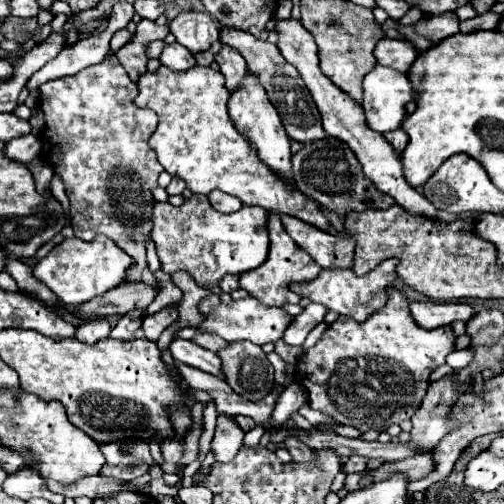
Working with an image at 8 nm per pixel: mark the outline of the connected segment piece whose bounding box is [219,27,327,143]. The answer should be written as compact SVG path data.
M221 27L219 41L223 45L237 49L243 55L243 59L247 61L247 71L251 75L257 75L257 79L261 79L261 83L269 95L269 101L279 111L279 115L283 119L283 127L291 139L295 139L299 143L315 143L315 141L321 141L327 137L327 133L323 131L321 119L319 119L319 111L311 99L311 93L307 91L299 71L291 63L287 63L285 57L277 51L277 45L273 45L269 41L259 41L249 31L241 31L235 27Z

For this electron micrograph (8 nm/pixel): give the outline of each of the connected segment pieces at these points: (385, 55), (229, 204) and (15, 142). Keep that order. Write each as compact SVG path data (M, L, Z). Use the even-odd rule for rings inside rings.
M381 39L373 51L377 65L391 67L395 71L407 71L417 57L415 47L403 39Z
M211 191L211 195L207 195L211 199L211 205L221 211L221 213L233 213L241 207L239 199L227 195L227 193L221 193L221 191Z
M33 133L23 135L23 137L15 137L11 141L5 143L5 157L15 161L15 163L23 163L29 165L39 153L41 153L41 143L39 137L35 137Z

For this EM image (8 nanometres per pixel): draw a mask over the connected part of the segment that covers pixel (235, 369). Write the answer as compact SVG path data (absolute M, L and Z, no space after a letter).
M251 341L231 343L217 353L223 365L223 375L229 387L247 401L261 401L271 391L273 365L267 361L263 349Z

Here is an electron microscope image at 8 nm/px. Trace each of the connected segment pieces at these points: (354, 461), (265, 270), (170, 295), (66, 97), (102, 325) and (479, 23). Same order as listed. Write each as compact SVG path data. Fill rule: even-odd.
M349 457L347 463L341 465L341 473L349 475L349 473L363 473L367 469L367 459L363 457Z
M269 213L267 230L271 245L269 245L269 253L265 263L243 273L239 285L241 285L241 289L249 291L255 299L259 299L263 305L279 305L281 307L287 303L298 304L301 297L289 289L289 283L291 281L313 281L321 273L321 267L313 261L313 257L307 251L303 251L287 235L278 214Z
M157 271L155 277L157 277L157 281L159 281L159 285L161 285L161 291L159 291L159 295L155 297L155 301L145 309L145 315L157 313L159 309L163 309L163 307L169 305L169 303L179 303L179 301L181 301L181 295L183 295L181 289L173 283L173 279L171 279L167 273Z
M113 55L71 77L55 79L39 87L39 107L45 115L51 159L55 161L55 175L65 183L71 201L75 237L91 241L101 233L121 247L133 259L125 283L143 283L141 273L147 269L145 243L153 229L151 191L157 187L157 177L163 171L155 151L147 143L157 127L157 115L149 109L135 107L135 95L135 83ZM63 143L69 143L67 151ZM135 179L141 183L143 203L137 203L139 189L135 187ZM111 193L117 193L115 201Z
M89 319L77 327L75 337L83 343L95 343L99 339L105 339L109 331L111 331L111 323L107 319Z
M483 13L483 15L477 15L473 19L467 19L467 21L461 21L459 23L459 29L461 33L473 33L473 31L481 31L481 29L495 29L495 23L499 21L499 15L497 13Z

